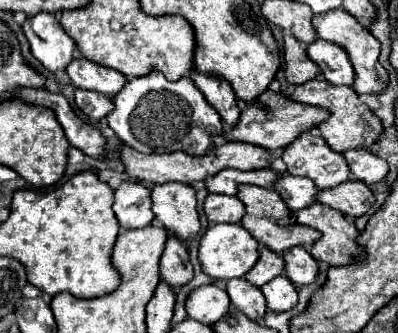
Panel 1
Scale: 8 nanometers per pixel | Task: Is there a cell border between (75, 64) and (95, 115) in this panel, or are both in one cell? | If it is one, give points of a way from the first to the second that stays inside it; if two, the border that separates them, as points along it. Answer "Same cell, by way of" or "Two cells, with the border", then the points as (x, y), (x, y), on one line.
Two cells, with the border (74, 89), (78, 88), (85, 89), (88, 91), (97, 91), (98, 93), (103, 93), (104, 95), (107, 95), (109, 98), (111, 98)

